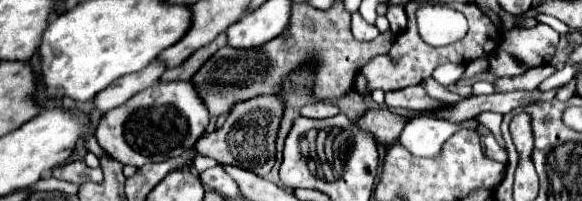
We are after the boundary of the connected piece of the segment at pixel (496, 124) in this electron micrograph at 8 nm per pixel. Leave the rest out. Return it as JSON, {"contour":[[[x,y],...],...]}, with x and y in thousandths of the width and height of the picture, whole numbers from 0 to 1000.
{"contour":[[[826,562],[826,572],[820,582],[820,612],[823,612],[823,622],[833,622],[833,632],[849,672],[859,726],[864,741],[869,741],[859,647],[861,592],[864,592],[864,582],[854,572],[854,562]]]}

